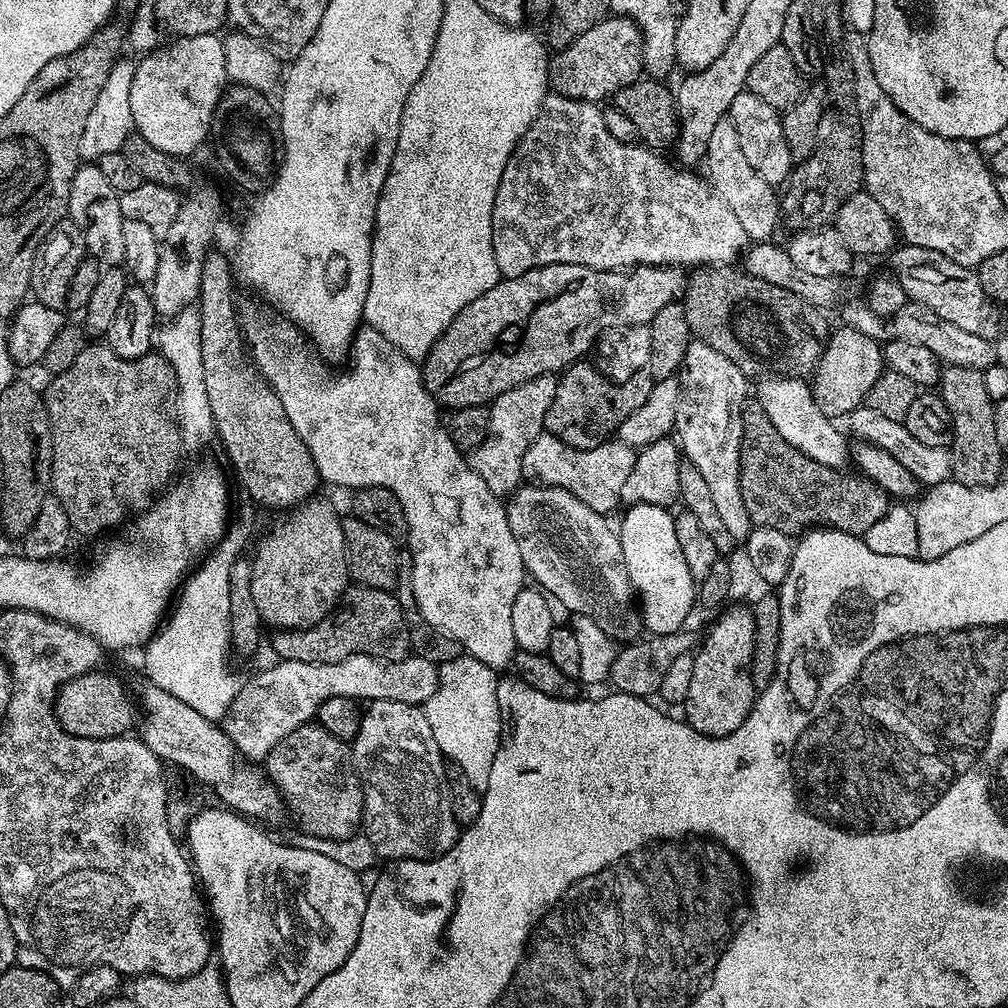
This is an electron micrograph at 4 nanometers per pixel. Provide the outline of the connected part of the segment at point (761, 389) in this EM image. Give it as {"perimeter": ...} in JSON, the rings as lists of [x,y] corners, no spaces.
{"perimeter":[[[795,376],[764,378],[755,385],[758,405],[766,410],[766,418],[774,422],[778,434],[794,446],[794,450],[802,450],[806,458],[814,458],[814,462],[822,462],[822,466],[847,469],[850,464],[850,440],[843,431],[836,429],[837,421],[833,417],[822,414],[812,397],[812,389],[803,379]]]}

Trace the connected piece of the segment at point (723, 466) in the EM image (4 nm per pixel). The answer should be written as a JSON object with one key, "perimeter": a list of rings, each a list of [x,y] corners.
{"perimeter":[[[693,339],[684,355],[684,367],[678,373],[679,380],[674,429],[679,447],[686,459],[698,466],[698,474],[706,478],[706,486],[710,486],[710,498],[714,498],[714,507],[726,525],[730,538],[734,542],[743,542],[754,527],[750,514],[746,514],[746,502],[742,502],[740,485],[744,398],[750,394],[749,379],[738,366],[734,366],[734,362],[730,362],[730,358],[726,358],[726,354],[718,354],[714,346],[706,346],[706,342]]]}

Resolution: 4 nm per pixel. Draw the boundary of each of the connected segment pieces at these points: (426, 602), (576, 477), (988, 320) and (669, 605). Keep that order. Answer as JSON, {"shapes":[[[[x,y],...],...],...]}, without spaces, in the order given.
{"shapes":[[[[241,303],[238,308],[238,319],[247,351],[250,353],[250,359],[256,371],[276,391],[276,397],[280,399],[280,405],[286,410],[286,418],[290,418],[290,426],[294,426],[294,430],[298,430],[298,438],[302,438],[302,442],[306,442],[306,450],[310,450],[310,458],[314,458],[314,466],[318,466],[321,481],[325,485],[337,484],[340,488],[352,488],[351,490],[359,490],[369,486],[389,488],[398,498],[398,502],[402,502],[402,510],[406,514],[406,522],[408,523],[406,544],[407,547],[412,547],[412,553],[410,553],[412,585],[414,586],[416,612],[419,619],[425,620],[430,626],[434,626],[434,630],[457,640],[463,651],[474,657],[478,662],[490,666],[493,670],[504,670],[500,668],[506,667],[507,664],[509,667],[515,661],[518,651],[514,638],[511,607],[519,592],[526,587],[526,573],[522,562],[522,554],[518,550],[518,542],[514,542],[514,530],[510,530],[505,501],[494,495],[490,486],[486,486],[486,482],[482,482],[482,478],[478,478],[478,474],[466,459],[465,453],[457,448],[453,442],[452,433],[448,431],[445,421],[443,419],[440,421],[441,405],[437,404],[436,399],[426,390],[421,365],[410,359],[406,354],[402,354],[402,350],[395,348],[381,332],[364,326],[357,332],[356,338],[352,342],[350,353],[352,365],[345,372],[328,372],[329,365],[324,357],[316,351],[312,341],[300,331],[299,326],[288,319],[287,316],[277,312],[275,308],[265,306],[263,303],[260,304]]],[[[545,430],[530,442],[526,458],[522,458],[522,477],[528,482],[566,490],[586,502],[590,510],[612,514],[616,507],[621,507],[622,486],[626,486],[626,478],[630,478],[630,470],[634,470],[636,453],[637,449],[619,442],[605,442],[590,450],[566,446],[566,442]]],[[[901,243],[892,249],[891,275],[895,276],[902,286],[909,301],[926,306],[938,314],[946,322],[954,322],[961,330],[970,334],[978,334],[978,338],[989,342],[1000,332],[1000,312],[993,301],[982,290],[982,282],[978,282],[976,268],[967,268],[950,258],[946,254],[938,254],[938,250],[926,250],[922,246]]],[[[633,504],[628,513],[618,523],[618,535],[622,542],[622,558],[626,558],[626,570],[632,583],[635,595],[638,597],[638,612],[642,624],[653,636],[674,634],[685,627],[688,615],[698,604],[698,581],[686,567],[686,558],[678,546],[678,533],[674,531],[676,517],[668,508],[653,504]]]]}

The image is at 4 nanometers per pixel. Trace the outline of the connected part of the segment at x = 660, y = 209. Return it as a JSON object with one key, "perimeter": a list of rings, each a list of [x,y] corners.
{"perimeter":[[[559,94],[545,96],[530,130],[526,130],[526,134],[517,142],[516,148],[510,154],[510,158],[506,162],[506,170],[502,170],[502,182],[498,182],[498,194],[494,194],[492,241],[494,242],[494,258],[498,262],[501,277],[521,276],[530,270],[551,264],[577,264],[578,266],[590,266],[594,270],[610,272],[625,268],[637,268],[640,264],[728,266],[739,261],[742,253],[749,247],[750,241],[746,230],[742,230],[742,225],[738,223],[734,210],[730,210],[730,206],[726,206],[726,202],[722,202],[722,198],[703,175],[695,176],[692,173],[695,171],[685,170],[673,163],[671,159],[669,159],[670,161],[663,160],[660,156],[663,155],[659,151],[653,150],[643,143],[623,144],[618,142],[618,138],[614,138],[610,134],[610,130],[606,130],[604,113],[599,103],[566,98]]]}

